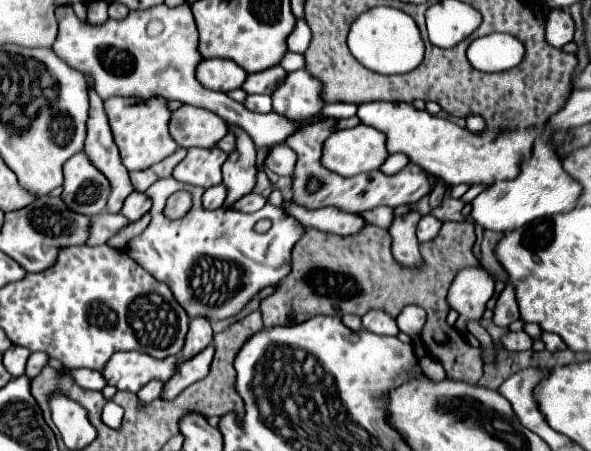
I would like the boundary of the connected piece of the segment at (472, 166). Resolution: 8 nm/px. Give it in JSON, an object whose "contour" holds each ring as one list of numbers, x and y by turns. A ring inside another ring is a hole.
{"contour":[[371,101,371,103,361,103,357,109,357,117,363,125,375,127,387,137,387,153,405,153,411,163,419,165,425,173,431,173,433,177,441,177,447,185,459,185,459,183,485,183,491,185,501,179,511,179,517,177,521,161,531,153,535,137,541,135,539,127,529,127,529,129,515,129,507,133,497,133,497,131,483,131,481,135,473,135,469,129,459,127,457,123,451,123,441,117,433,117,427,111,415,109,411,103,389,103,389,101]]}

